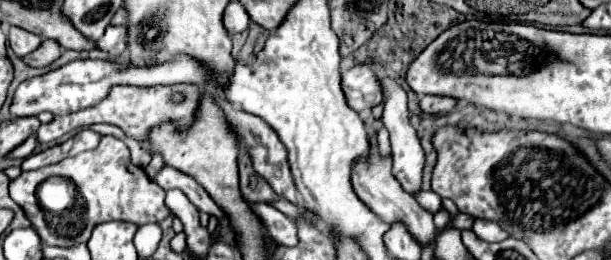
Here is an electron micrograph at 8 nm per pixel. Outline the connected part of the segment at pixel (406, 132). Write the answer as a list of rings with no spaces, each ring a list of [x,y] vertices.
[[[382,77],[382,87],[386,93],[386,105],[384,105],[384,113],[382,113],[382,121],[384,127],[390,131],[390,143],[392,143],[392,159],[394,159],[394,167],[392,173],[394,177],[400,181],[400,185],[404,187],[404,191],[412,197],[416,197],[422,191],[422,169],[424,169],[424,149],[420,145],[420,139],[416,135],[416,129],[410,123],[410,111],[406,105],[406,93],[400,85],[396,85],[392,79]]]

